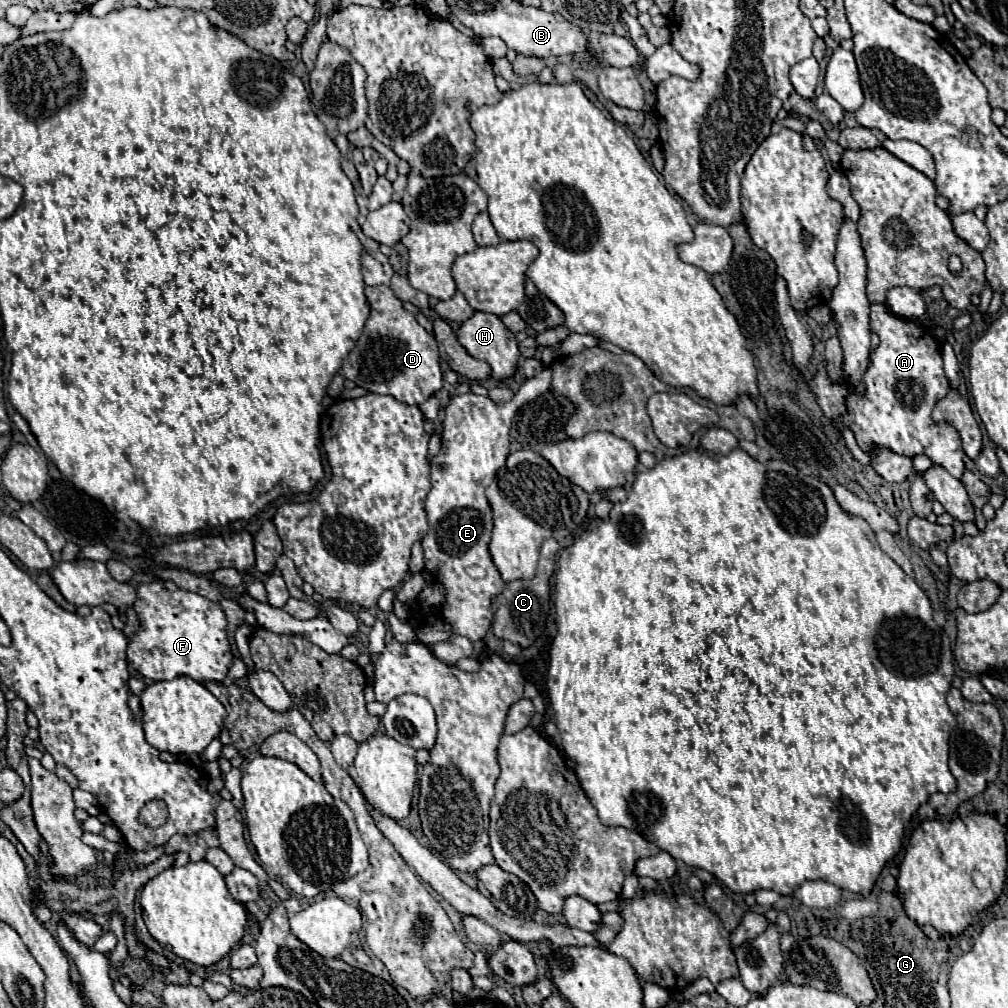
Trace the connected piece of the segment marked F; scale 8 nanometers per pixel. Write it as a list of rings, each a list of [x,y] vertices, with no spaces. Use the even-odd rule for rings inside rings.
[[[152,582],[152,584],[142,584],[138,586],[138,598],[134,602],[134,610],[138,614],[140,626],[134,636],[128,638],[128,662],[144,676],[150,680],[172,680],[176,676],[190,676],[200,684],[206,682],[224,682],[228,668],[232,666],[232,652],[230,644],[226,638],[226,618],[220,606],[200,594],[186,592],[186,590],[166,590],[164,582]]]

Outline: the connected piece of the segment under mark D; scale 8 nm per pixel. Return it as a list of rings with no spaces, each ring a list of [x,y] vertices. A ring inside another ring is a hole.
[[[366,286],[364,292],[370,306],[370,316],[354,350],[350,350],[340,368],[342,376],[368,392],[390,394],[408,406],[424,404],[442,388],[438,344],[434,336],[416,322],[414,314],[404,310],[402,302],[388,286]]]

